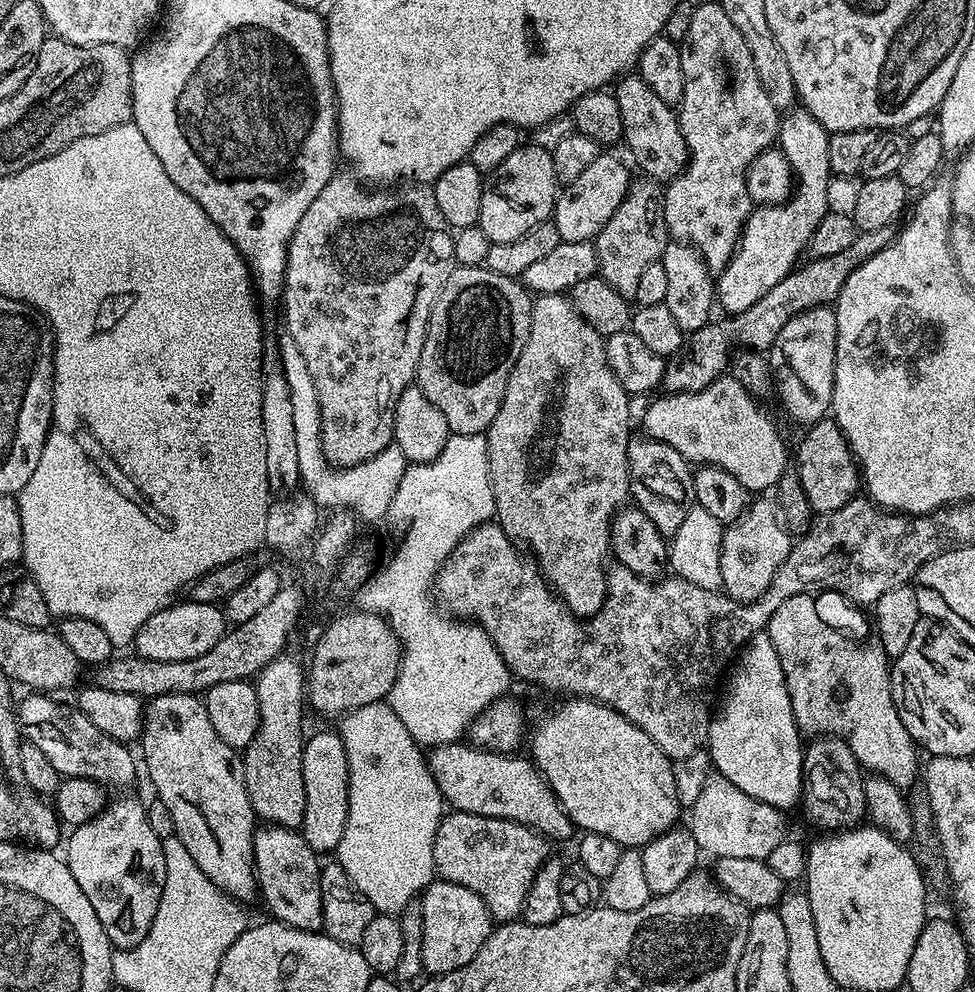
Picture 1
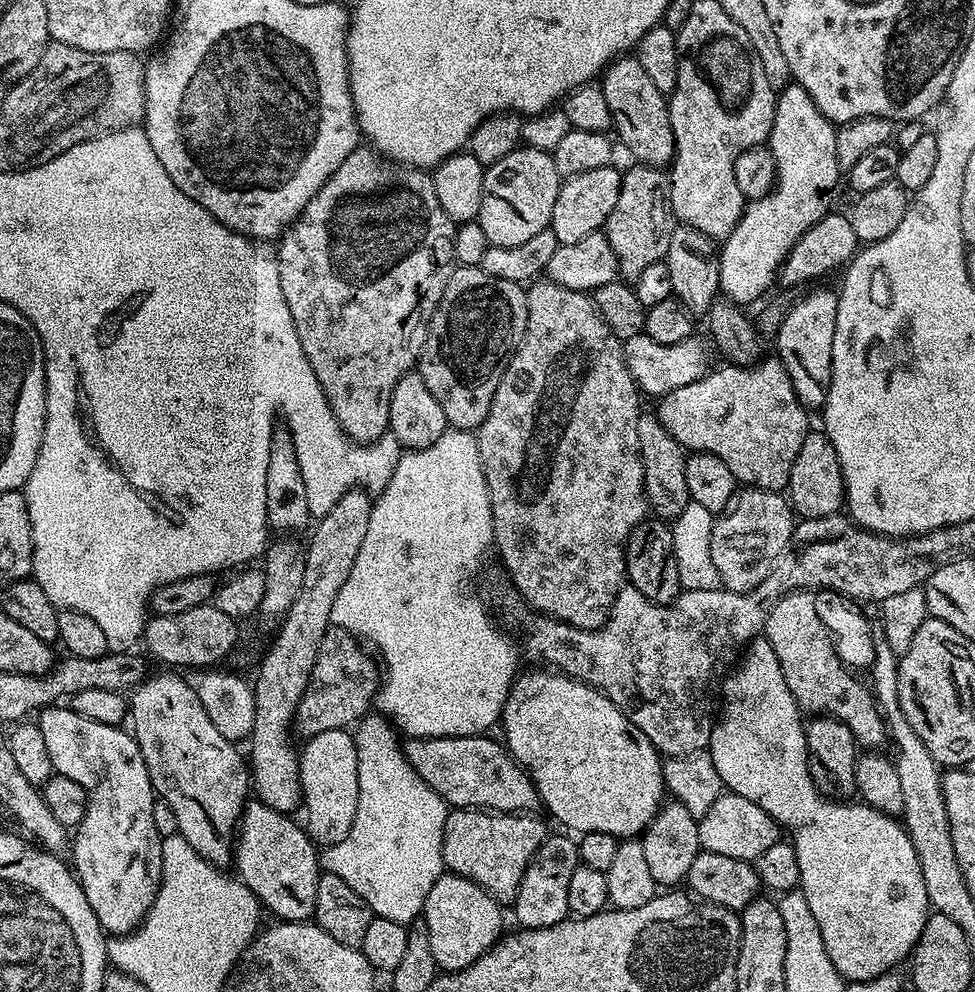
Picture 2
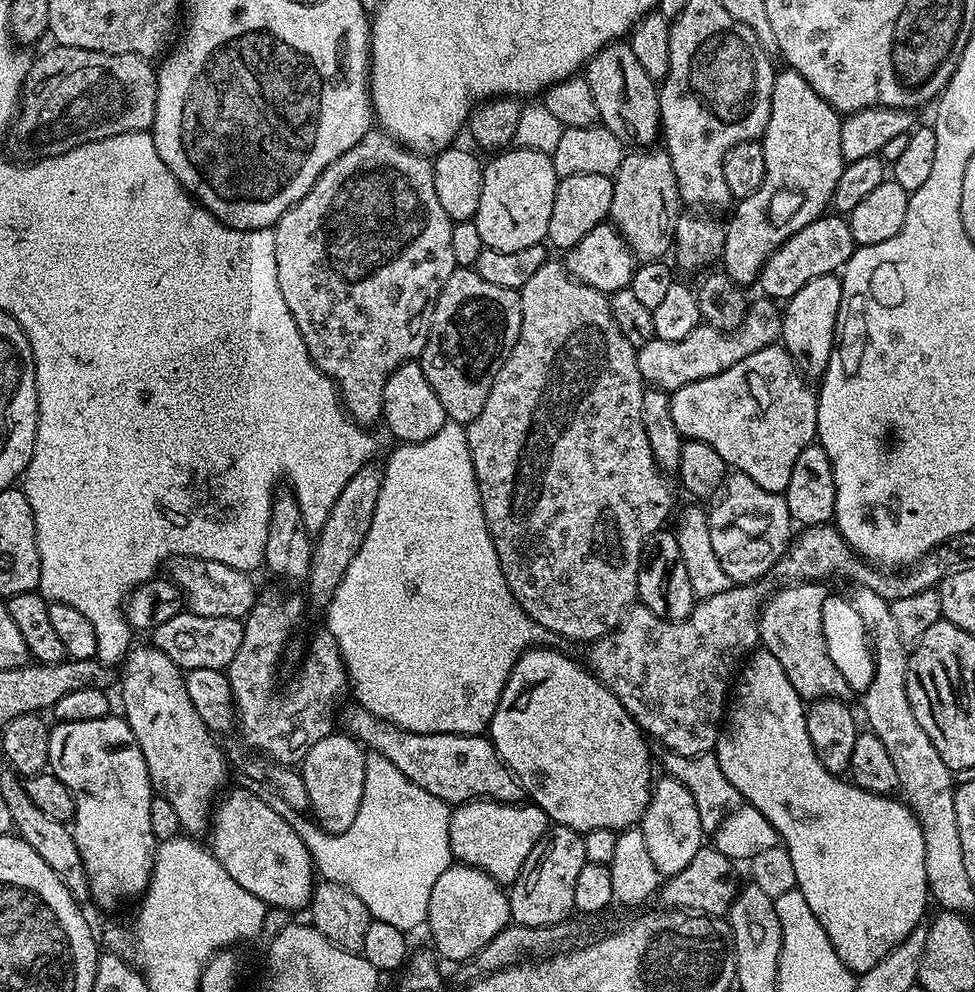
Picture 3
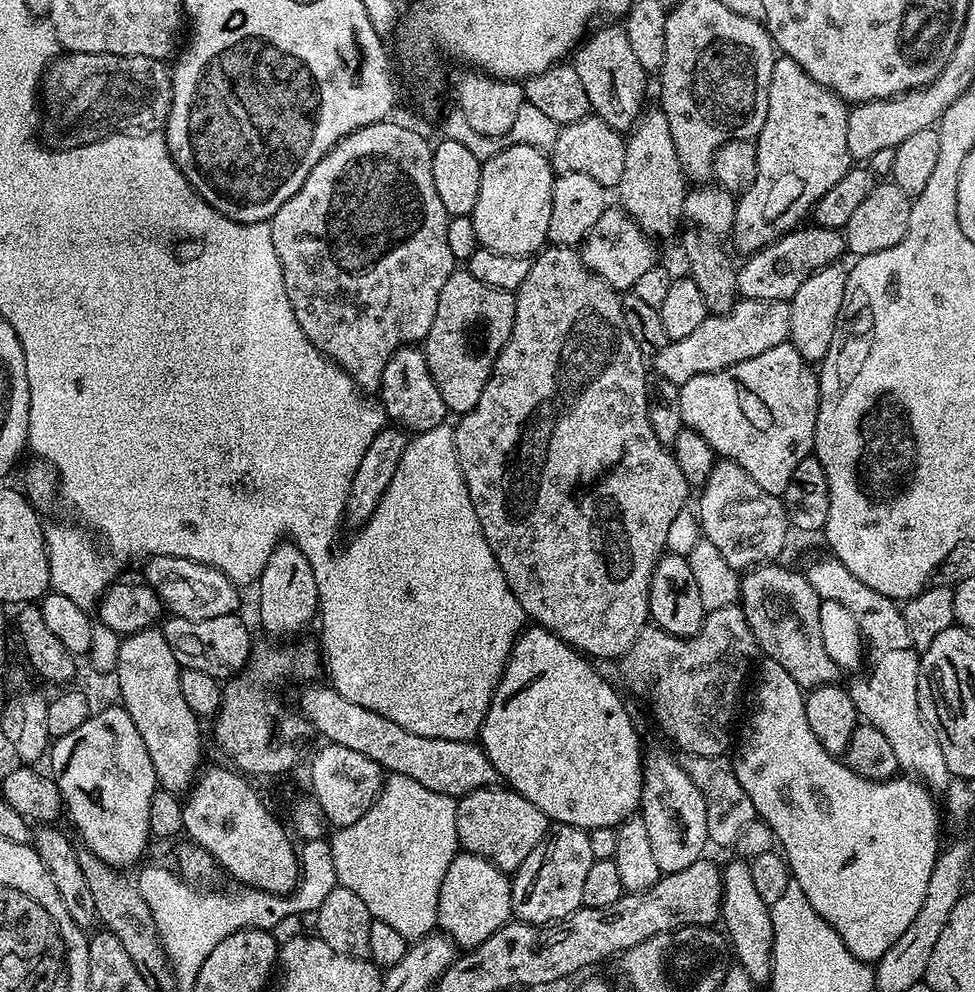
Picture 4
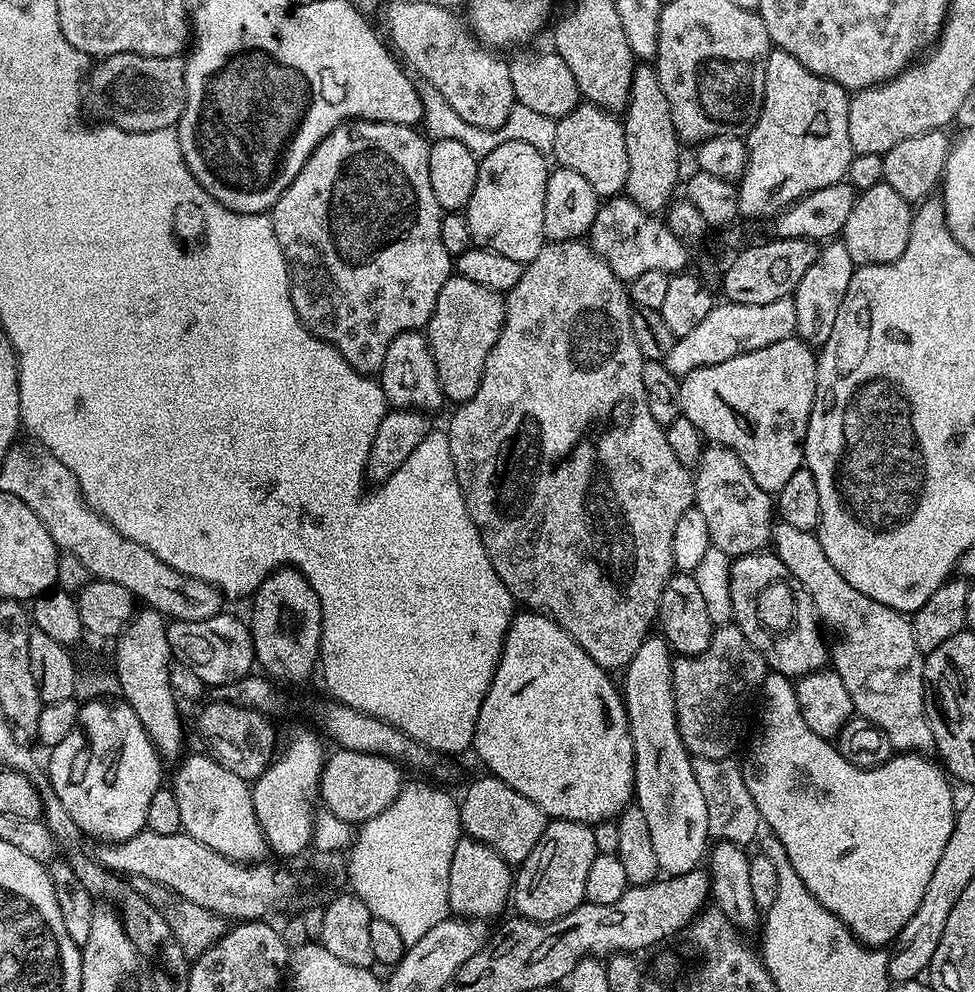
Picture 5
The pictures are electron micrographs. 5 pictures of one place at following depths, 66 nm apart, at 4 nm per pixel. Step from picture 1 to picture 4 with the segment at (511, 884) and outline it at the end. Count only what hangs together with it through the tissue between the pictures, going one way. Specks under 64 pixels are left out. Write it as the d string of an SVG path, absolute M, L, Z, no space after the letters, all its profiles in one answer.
M489 786L456 800L456 825L458 842L463 851L486 858L503 872L512 874L547 834L550 821L542 810L538 810L538 806L534 806L534 802L522 798L522 794L513 792L507 786Z

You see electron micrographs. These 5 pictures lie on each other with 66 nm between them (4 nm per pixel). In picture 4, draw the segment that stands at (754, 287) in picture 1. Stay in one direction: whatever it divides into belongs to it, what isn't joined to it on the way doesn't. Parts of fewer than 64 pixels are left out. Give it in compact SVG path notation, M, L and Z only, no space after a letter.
M781 55L770 70L770 98L766 110L766 122L754 143L758 150L758 174L745 192L739 193L736 213L732 223L730 243L743 254L751 254L770 246L793 228L805 223L804 215L811 213L816 204L853 167L854 161L846 146L846 122L849 105L835 96L829 88L814 82L798 62Z

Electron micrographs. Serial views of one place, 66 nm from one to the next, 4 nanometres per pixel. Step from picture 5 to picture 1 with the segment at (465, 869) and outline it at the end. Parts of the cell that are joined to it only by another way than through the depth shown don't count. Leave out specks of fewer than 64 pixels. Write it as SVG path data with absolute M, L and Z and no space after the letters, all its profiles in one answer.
M439 878L433 879L418 901L422 910L423 975L441 976L458 970L458 966L466 966L482 950L482 942L486 942L494 927L486 902L474 890Z

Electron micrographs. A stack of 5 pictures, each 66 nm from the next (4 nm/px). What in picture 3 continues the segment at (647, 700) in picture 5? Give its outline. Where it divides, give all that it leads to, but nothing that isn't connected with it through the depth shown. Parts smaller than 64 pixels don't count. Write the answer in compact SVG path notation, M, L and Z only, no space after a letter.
M667 774L661 775L653 783L652 798L648 801L648 808L644 812L644 819L638 827L646 838L646 846L654 866L658 866L661 877L667 878L678 874L698 854L700 848L705 847L706 833L698 818L698 808L690 790L680 781Z

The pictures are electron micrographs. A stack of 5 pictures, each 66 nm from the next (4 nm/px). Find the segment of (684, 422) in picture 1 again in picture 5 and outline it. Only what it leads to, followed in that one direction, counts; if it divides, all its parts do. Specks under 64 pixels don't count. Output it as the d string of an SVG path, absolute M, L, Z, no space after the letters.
M794 335L790 338L782 338L782 342L774 342L774 346L762 346L758 350L747 352L738 358L730 358L726 362L718 362L714 366L702 366L681 379L682 414L690 422L694 422L694 426L698 426L698 430L704 435L705 441L712 444L721 444L723 448L734 450L734 454L738 454L742 458L746 470L750 470L750 478L754 478L754 482L758 482L758 486L762 486L764 492L779 494L782 486L786 486L786 482L790 482L794 470L798 470L804 464L804 439L810 422L810 410L814 406L814 398L816 397L817 359L818 356L813 345L807 344L799 336Z

